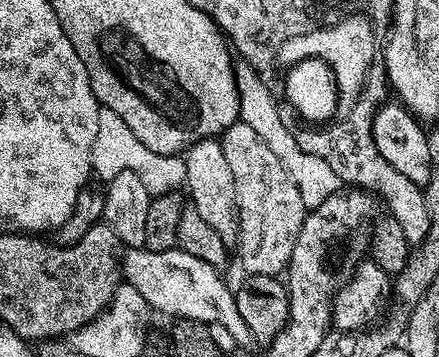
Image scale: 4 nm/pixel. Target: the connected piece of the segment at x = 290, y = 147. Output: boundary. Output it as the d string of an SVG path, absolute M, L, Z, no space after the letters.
M247 63L237 64L235 71L236 90L240 96L240 120L245 121L250 127L254 127L254 131L258 131L258 135L262 135L262 139L274 151L274 155L278 155L278 159L286 167L290 179L294 179L294 183L298 187L298 195L302 195L305 210L317 209L319 205L326 203L326 199L337 196L342 189L342 182L338 179L338 175L334 175L334 170L329 164L322 163L322 159L318 159L318 155L310 155L306 151L302 151L302 147L298 147L292 129L280 117L278 104L276 105L275 99L272 98L271 91L264 86L267 84L262 80L260 74Z

